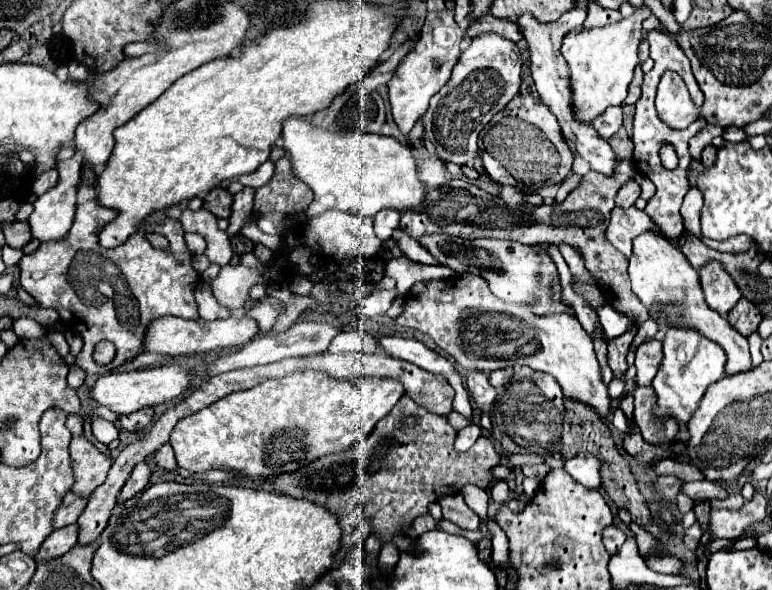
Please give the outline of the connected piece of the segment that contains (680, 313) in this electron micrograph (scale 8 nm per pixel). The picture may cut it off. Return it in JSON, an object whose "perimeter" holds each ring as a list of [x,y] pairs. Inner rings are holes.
{"perimeter":[[[645,232],[633,240],[633,254],[629,258],[629,278],[633,292],[637,298],[649,308],[651,318],[659,324],[659,328],[667,328],[669,324],[673,326],[687,326],[699,330],[703,336],[709,340],[717,342],[725,354],[727,354],[727,364],[725,372],[739,374],[745,370],[751,370],[751,356],[749,356],[749,344],[743,334],[739,334],[727,318],[723,318],[719,312],[711,310],[705,304],[703,290],[699,284],[699,274],[689,266],[687,258],[681,254],[681,250],[669,246],[663,238],[657,238],[653,232]]]}

